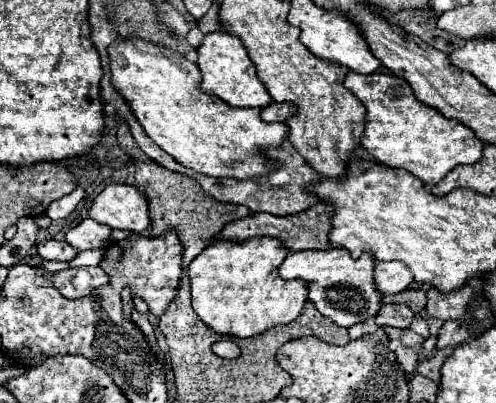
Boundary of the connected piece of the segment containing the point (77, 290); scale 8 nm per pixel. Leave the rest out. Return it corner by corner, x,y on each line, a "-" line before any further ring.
35,267
37,275
45,277
53,283
53,287
67,299
87,297
93,289
105,285
109,281
107,273
101,267
81,267
81,269
63,269
57,273
49,273
43,267

